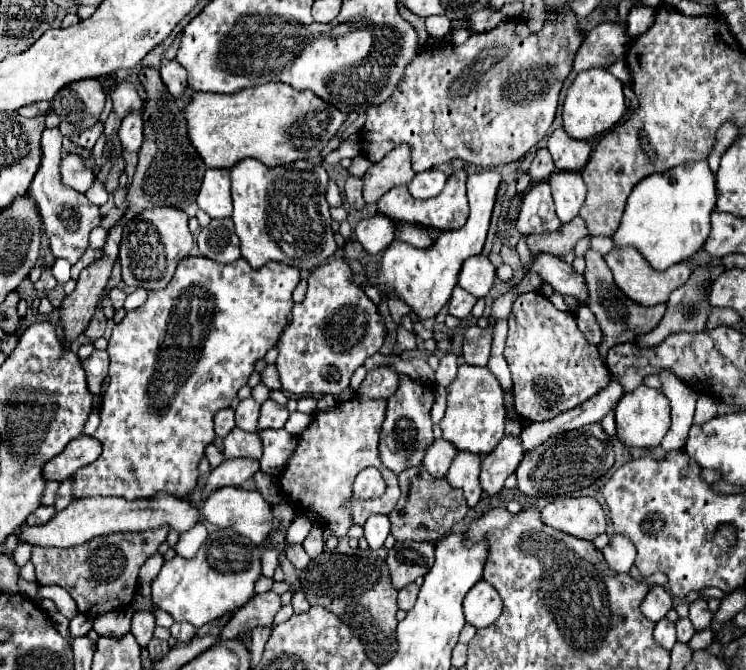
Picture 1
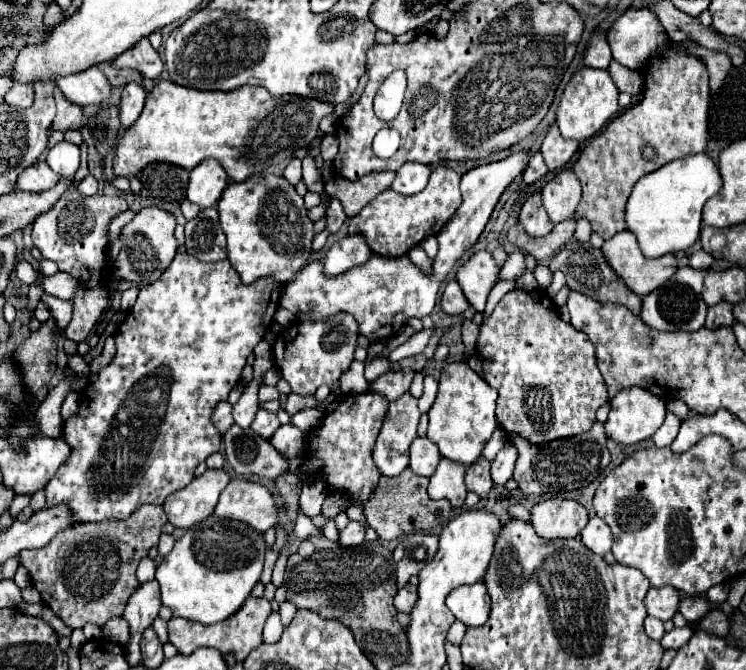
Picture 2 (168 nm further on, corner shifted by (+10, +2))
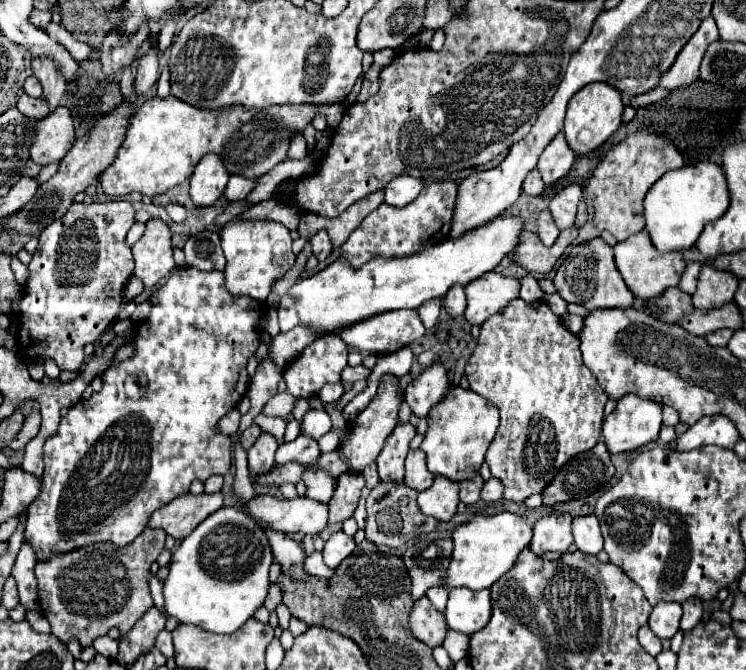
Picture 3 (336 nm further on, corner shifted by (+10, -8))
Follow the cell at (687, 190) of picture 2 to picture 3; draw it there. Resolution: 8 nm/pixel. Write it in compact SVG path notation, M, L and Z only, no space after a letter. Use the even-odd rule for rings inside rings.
M714 162L688 164L664 174L644 198L646 230L658 252L686 252L690 250L708 222L718 220L730 206L728 184L722 168Z

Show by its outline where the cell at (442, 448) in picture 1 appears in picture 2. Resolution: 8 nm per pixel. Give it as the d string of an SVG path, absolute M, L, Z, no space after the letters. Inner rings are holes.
M416 438L410 446L410 468L420 476L432 476L440 458L436 444L428 438Z

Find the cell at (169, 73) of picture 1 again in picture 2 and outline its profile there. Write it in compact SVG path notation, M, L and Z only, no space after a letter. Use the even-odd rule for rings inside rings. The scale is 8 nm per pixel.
M142 40L134 48L130 48L128 52L120 54L112 64L116 68L132 68L148 80L158 80L162 70L164 70L160 54L150 46L148 40Z

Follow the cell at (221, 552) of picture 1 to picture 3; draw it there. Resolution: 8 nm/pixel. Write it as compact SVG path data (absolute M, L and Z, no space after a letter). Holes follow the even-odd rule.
M220 508L220 510L216 510L214 514L210 514L204 522L200 522L200 524L180 542L180 546L174 550L172 560L170 560L170 574L168 574L168 578L164 580L166 610L168 610L170 616L178 618L180 624L192 624L192 626L198 626L198 628L202 628L202 630L214 632L214 634L232 634L232 632L238 630L248 618L252 618L252 614L254 614L260 606L264 606L264 600L266 600L268 588L270 588L270 578L268 578L270 566L272 566L272 550L270 550L270 544L268 544L268 538L266 538L266 534L264 534L264 530L262 530L250 516L246 516L240 508Z

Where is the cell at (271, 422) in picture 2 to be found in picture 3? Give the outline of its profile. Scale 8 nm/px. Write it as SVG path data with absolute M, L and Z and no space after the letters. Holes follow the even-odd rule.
M262 434L254 442L254 446L248 450L248 468L250 468L252 476L260 476L260 474L266 474L268 470L272 470L276 448L278 448L276 438L270 434Z

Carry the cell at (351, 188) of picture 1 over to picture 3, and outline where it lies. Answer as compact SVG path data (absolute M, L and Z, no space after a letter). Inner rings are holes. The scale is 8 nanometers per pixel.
M324 230L318 232L318 234L314 234L314 236L310 238L310 244L312 244L314 256L316 256L320 262L326 260L328 254L332 252L332 242L330 242L330 238L328 238L328 234L326 234Z

